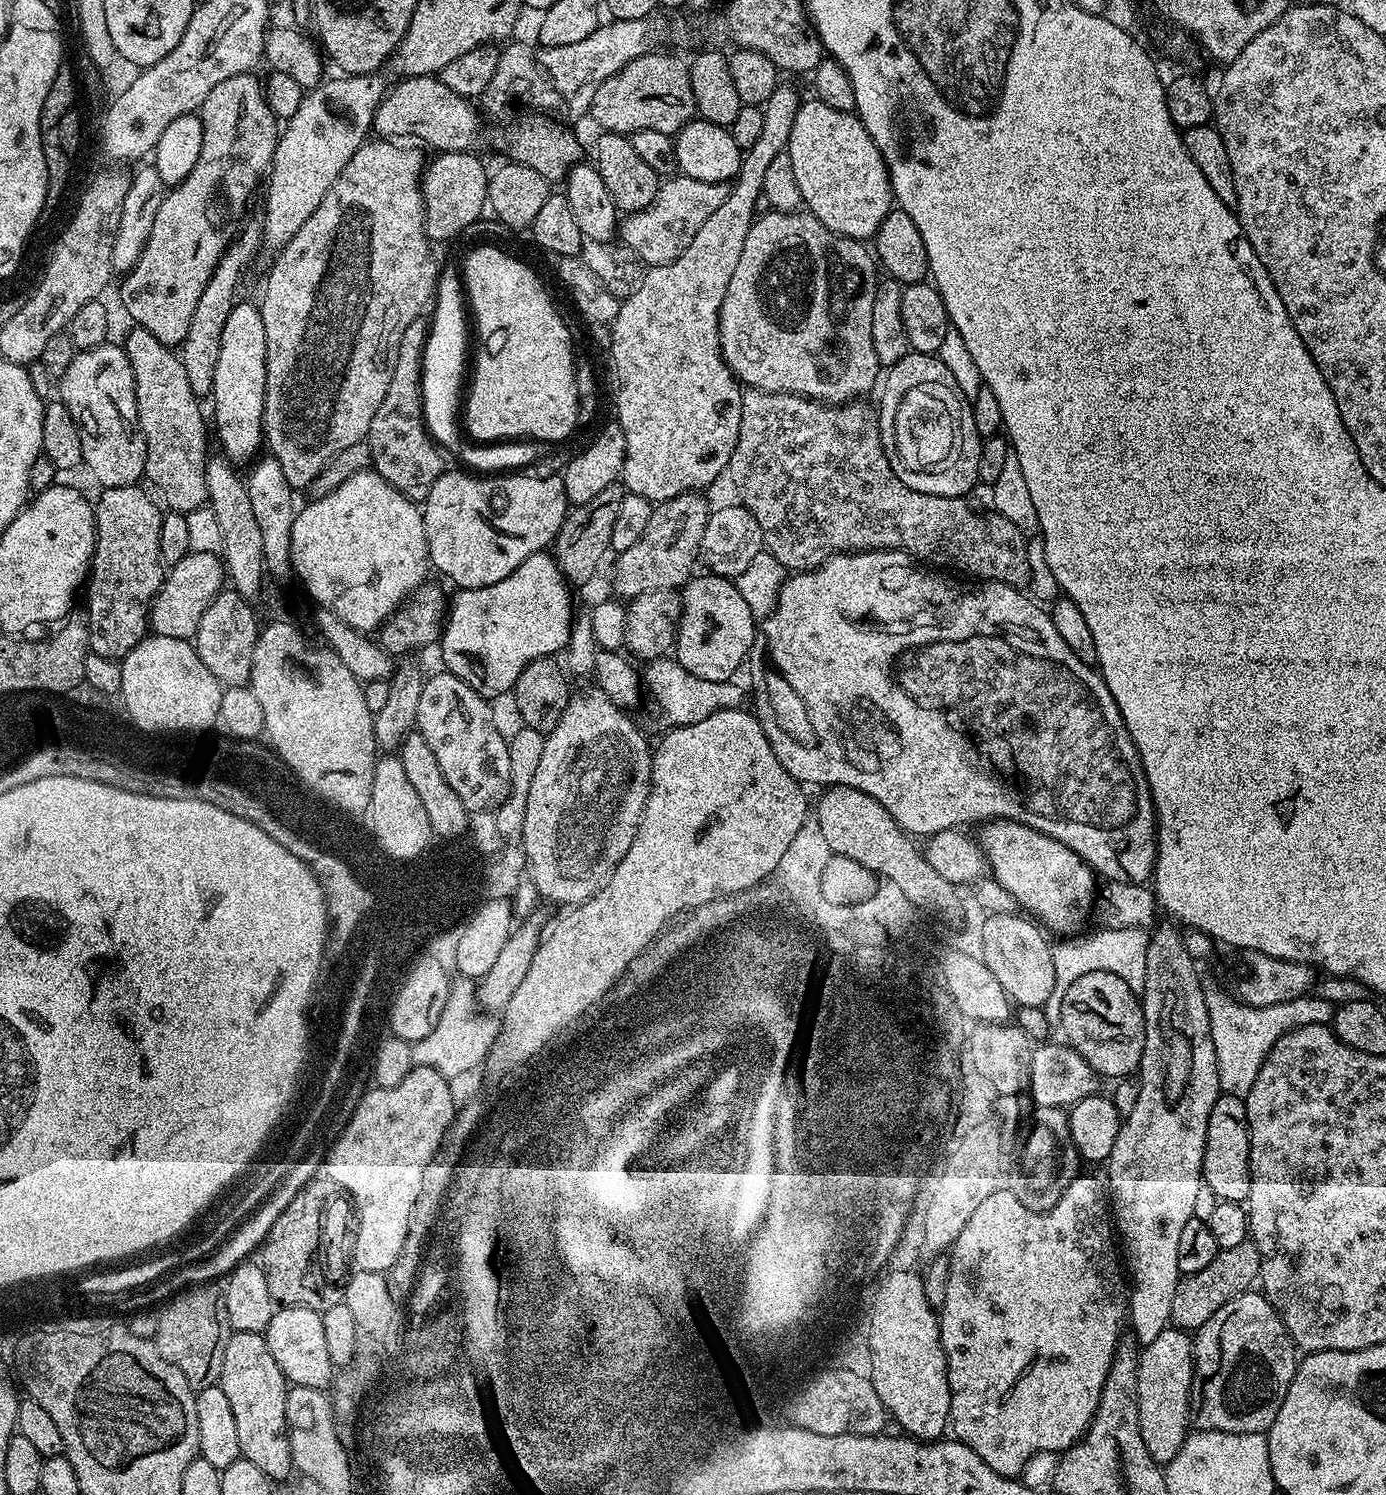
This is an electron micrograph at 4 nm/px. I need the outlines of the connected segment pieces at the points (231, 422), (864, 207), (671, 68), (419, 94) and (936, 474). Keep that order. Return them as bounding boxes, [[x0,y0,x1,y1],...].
[[210,303,267,466],[786,98,894,241],[590,50,697,137],[372,75,481,152],[878,350,982,497]]

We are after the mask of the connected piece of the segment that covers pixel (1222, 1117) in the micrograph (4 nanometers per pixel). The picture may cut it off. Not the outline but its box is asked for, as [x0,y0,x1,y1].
[1203,1095,1250,1204]

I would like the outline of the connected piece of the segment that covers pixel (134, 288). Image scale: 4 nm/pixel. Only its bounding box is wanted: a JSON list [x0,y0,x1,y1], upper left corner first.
[120,72,278,346]

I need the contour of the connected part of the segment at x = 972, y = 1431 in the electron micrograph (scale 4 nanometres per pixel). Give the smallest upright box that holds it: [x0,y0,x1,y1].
[938,1174,1126,1477]

